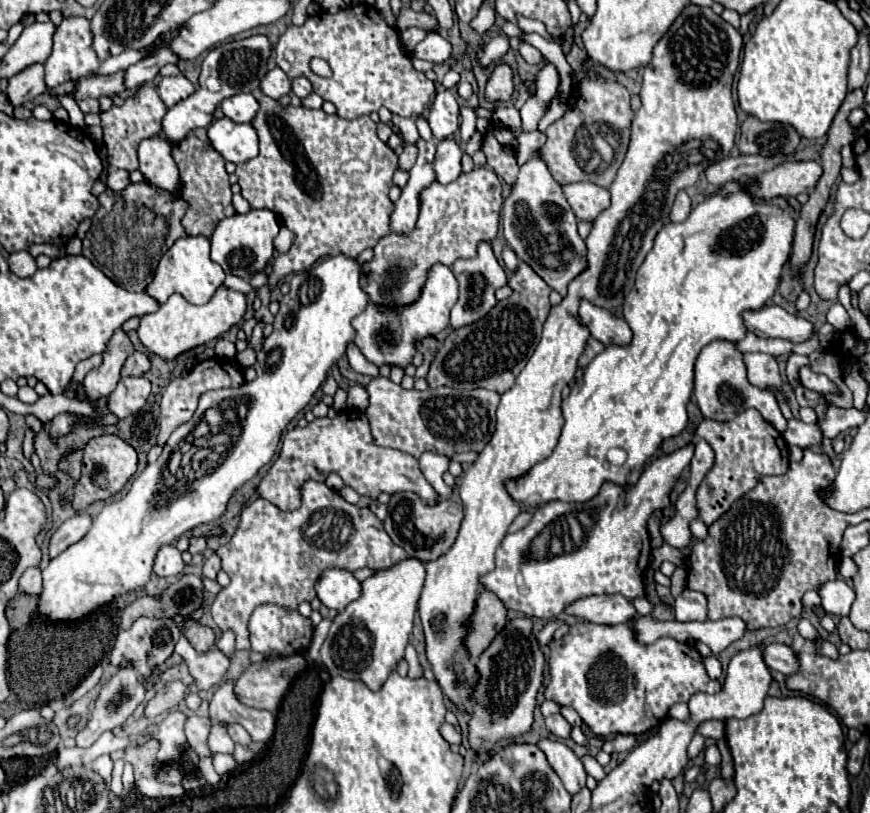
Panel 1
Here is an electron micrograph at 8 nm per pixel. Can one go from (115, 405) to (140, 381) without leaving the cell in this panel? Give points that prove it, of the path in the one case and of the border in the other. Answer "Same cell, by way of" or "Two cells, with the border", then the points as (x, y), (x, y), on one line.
Same cell, by way of (125, 400)

